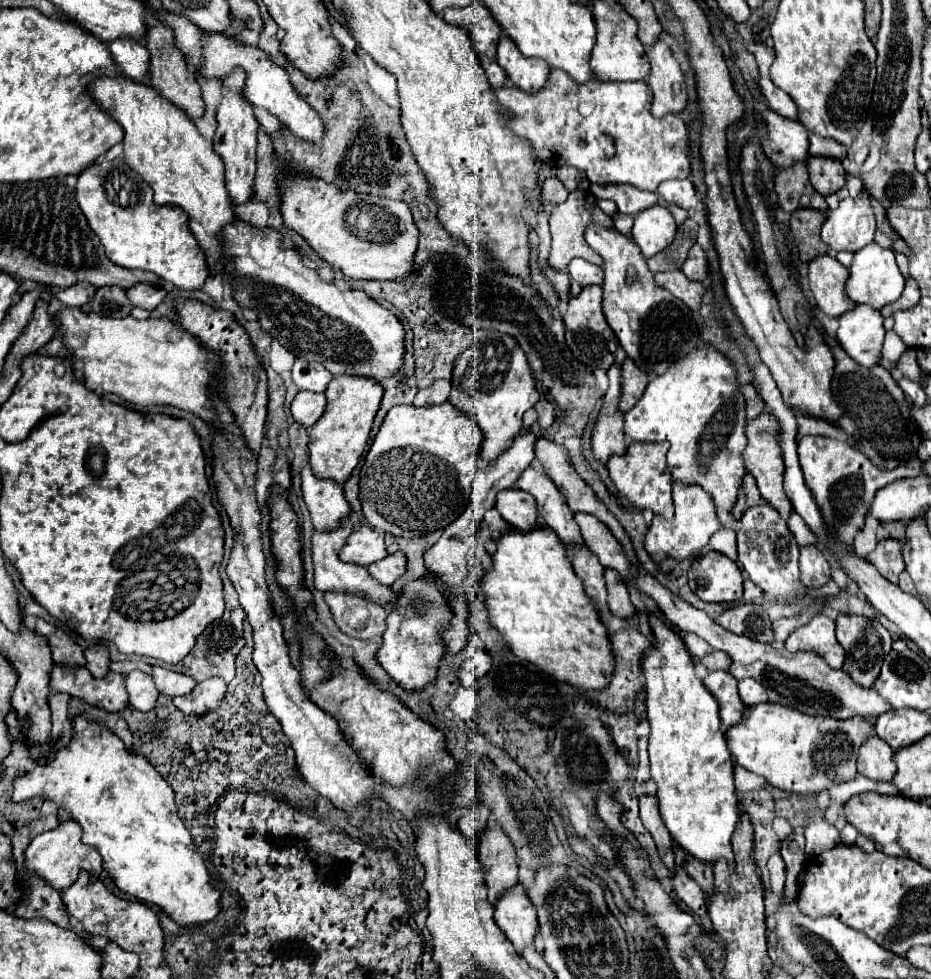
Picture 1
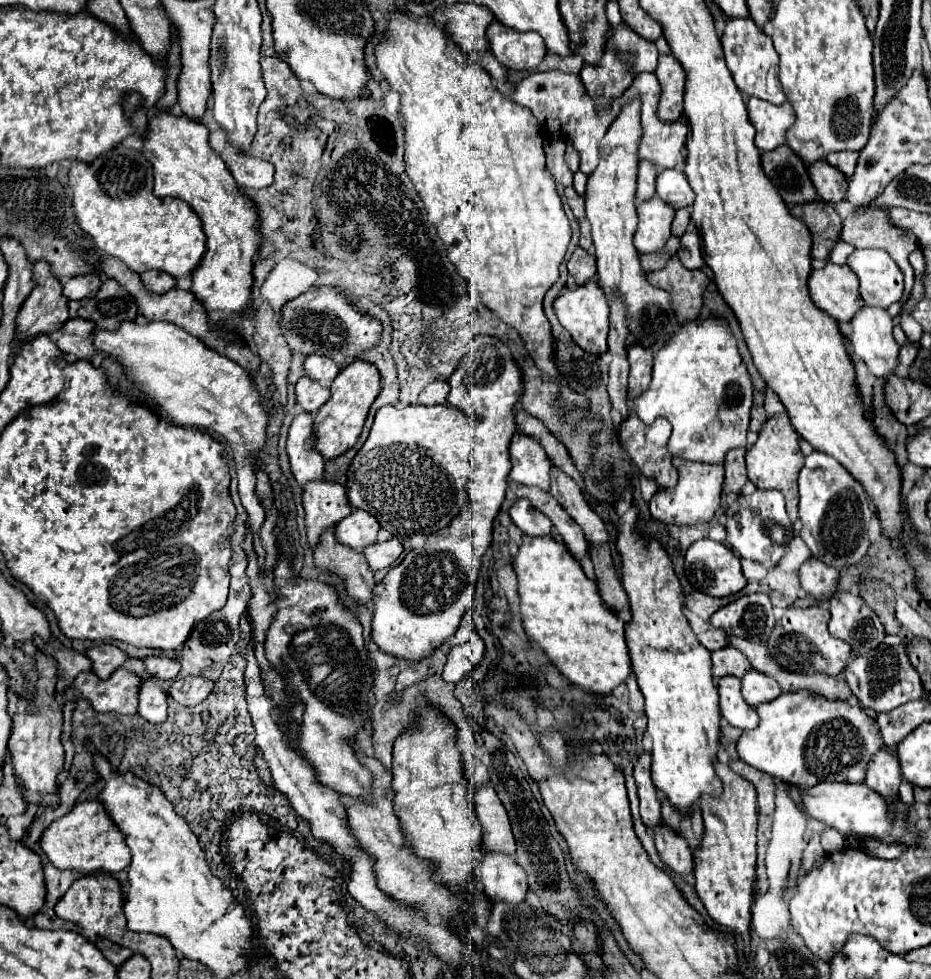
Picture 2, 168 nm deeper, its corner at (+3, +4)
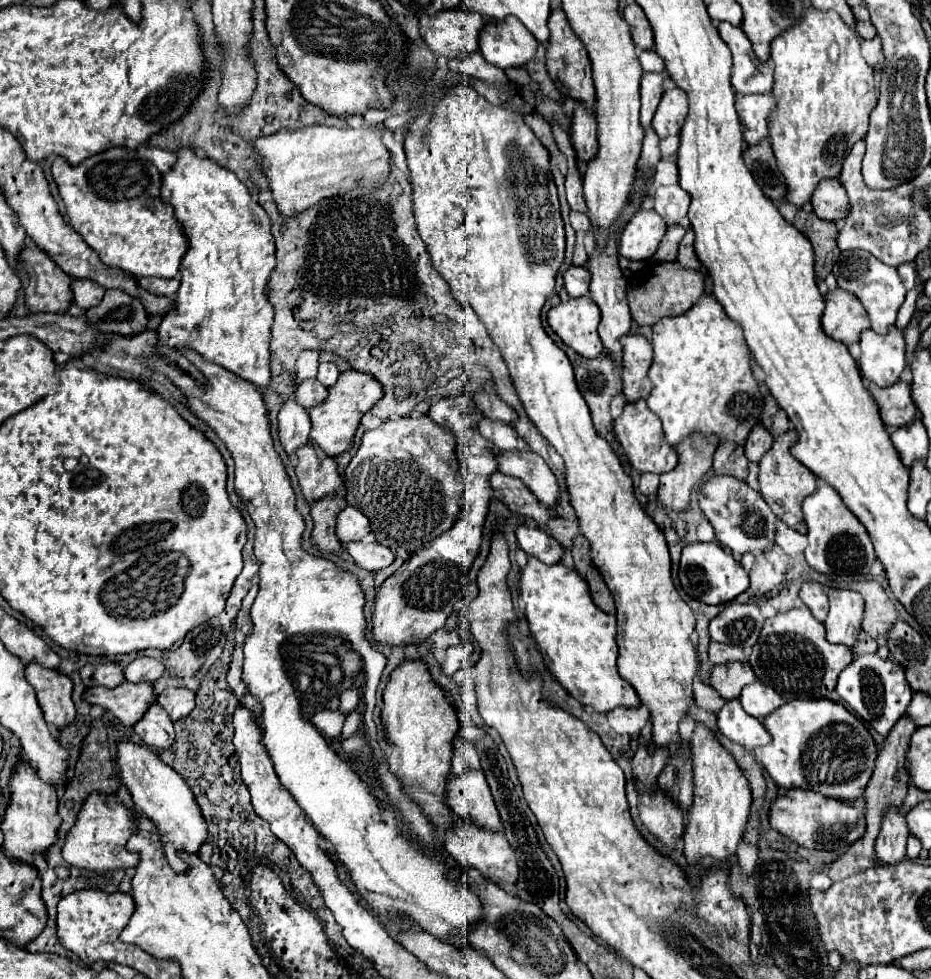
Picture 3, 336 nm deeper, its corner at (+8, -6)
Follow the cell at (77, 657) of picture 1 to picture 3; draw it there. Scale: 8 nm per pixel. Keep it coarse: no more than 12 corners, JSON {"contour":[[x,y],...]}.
{"contour":[[26,666],[44,720],[74,722],[72,680],[58,670]]}

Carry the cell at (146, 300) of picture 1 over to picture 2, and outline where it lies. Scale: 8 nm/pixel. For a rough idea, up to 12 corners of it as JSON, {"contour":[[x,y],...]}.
{"contour":[[155,270],[141,274],[141,282],[155,294],[175,288],[175,278]]}

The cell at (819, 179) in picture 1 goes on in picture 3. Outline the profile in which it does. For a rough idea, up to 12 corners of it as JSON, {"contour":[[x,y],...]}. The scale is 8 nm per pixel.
{"contour":[[824,180],[812,206],[822,220],[842,220],[850,200],[840,180]]}

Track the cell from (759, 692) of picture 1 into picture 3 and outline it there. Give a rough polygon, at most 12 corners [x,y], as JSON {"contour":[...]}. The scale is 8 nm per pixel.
{"contour":[[754,682],[742,690],[740,704],[762,720],[782,706],[772,688]]}

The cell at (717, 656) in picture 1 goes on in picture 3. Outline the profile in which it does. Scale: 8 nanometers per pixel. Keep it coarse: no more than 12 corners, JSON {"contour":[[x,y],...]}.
{"contour":[[750,664],[714,666],[710,686],[724,698],[738,698],[756,680]]}

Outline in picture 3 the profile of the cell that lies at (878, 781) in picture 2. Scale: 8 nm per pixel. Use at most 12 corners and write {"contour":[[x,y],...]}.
{"contour":[[890,808],[876,840],[884,866],[906,858],[908,828],[904,816]]}

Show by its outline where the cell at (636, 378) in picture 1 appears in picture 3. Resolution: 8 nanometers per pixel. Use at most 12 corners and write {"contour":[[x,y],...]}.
{"contour":[[640,334],[622,344],[628,402],[648,398],[652,344]]}

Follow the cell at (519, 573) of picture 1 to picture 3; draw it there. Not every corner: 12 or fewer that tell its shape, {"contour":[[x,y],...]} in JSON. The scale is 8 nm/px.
{"contour":[[518,528],[526,620],[554,680],[596,712],[640,706],[616,618],[560,542]]}

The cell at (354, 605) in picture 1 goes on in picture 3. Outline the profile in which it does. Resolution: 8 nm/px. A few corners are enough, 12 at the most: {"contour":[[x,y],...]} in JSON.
{"contour":[[340,492],[312,504],[312,542],[338,552],[336,514],[346,504]]}

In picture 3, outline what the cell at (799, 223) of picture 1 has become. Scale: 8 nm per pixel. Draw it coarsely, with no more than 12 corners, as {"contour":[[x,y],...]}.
{"contour":[[798,210],[794,226],[814,246],[816,276],[840,256],[836,224]]}

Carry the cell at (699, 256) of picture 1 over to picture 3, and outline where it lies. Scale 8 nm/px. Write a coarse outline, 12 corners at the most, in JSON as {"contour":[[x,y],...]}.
{"contour":[[688,230],[680,242],[678,262],[698,270],[700,260],[694,252],[694,232]]}

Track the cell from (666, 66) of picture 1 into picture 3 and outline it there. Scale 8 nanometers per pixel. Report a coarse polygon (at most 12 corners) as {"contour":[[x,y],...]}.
{"contour":[[668,88],[652,126],[660,138],[680,134],[688,114],[686,92]]}

